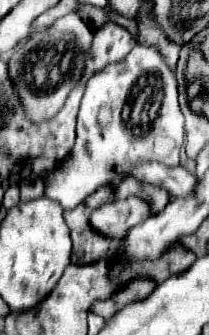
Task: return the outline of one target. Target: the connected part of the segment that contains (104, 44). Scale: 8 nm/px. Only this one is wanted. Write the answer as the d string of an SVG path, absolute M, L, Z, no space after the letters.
M112 21L98 27L94 33L94 47L90 51L90 63L86 65L86 75L82 77L80 85L84 85L96 71L104 69L106 65L122 61L136 45L136 39L132 37L134 35L126 27Z

